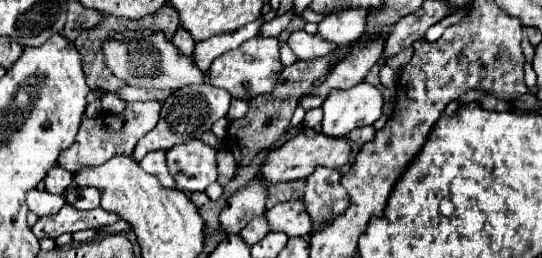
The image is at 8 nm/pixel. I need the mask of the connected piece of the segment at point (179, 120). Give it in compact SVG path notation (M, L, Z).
M210 83L190 85L190 87L184 87L184 89L174 91L162 103L162 115L160 115L158 125L138 141L138 145L134 147L132 157L136 161L140 161L150 151L158 151L158 149L168 151L170 147L174 147L178 143L186 143L186 141L192 141L192 139L200 139L202 133L212 127L212 123L216 123L220 117L224 117L228 113L230 99L232 97L228 97L228 91L226 89L218 89L218 87L210 85Z

